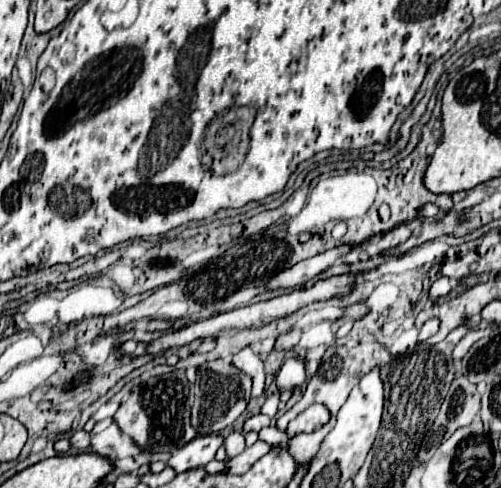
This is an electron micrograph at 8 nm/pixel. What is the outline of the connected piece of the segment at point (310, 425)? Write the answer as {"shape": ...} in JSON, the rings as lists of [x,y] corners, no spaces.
{"shape":[[[310,405],[306,411],[302,411],[296,419],[290,421],[290,425],[286,427],[288,435],[296,435],[296,433],[314,433],[320,427],[324,427],[330,421],[330,411],[324,405]]]}

